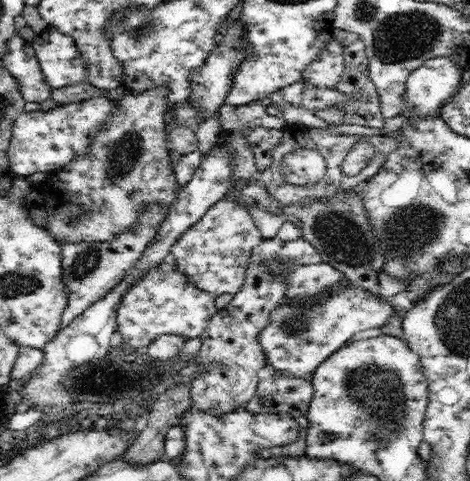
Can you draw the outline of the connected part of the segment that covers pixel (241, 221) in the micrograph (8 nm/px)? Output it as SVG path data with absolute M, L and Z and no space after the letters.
M228 199L220 200L209 208L173 245L170 258L176 267L186 275L188 281L200 290L220 294L236 294L243 282L253 248L265 241L250 216L248 208L232 203Z

